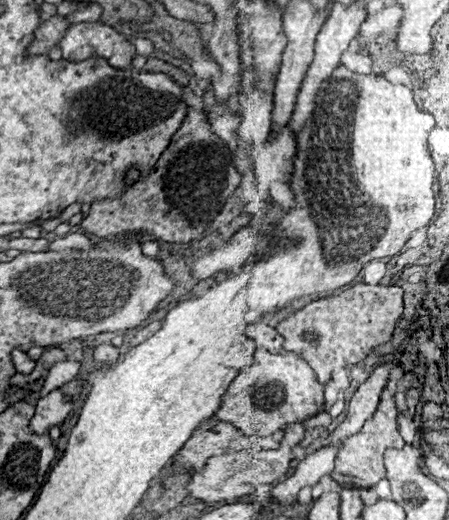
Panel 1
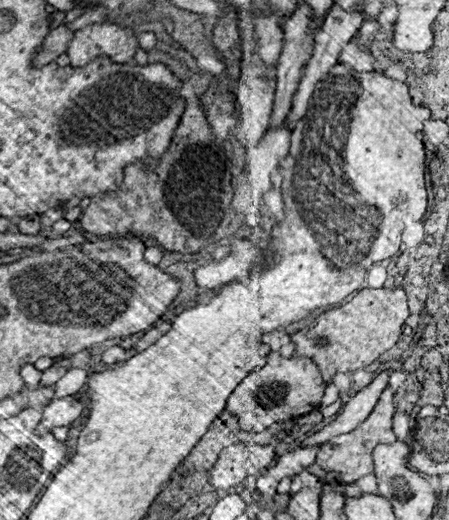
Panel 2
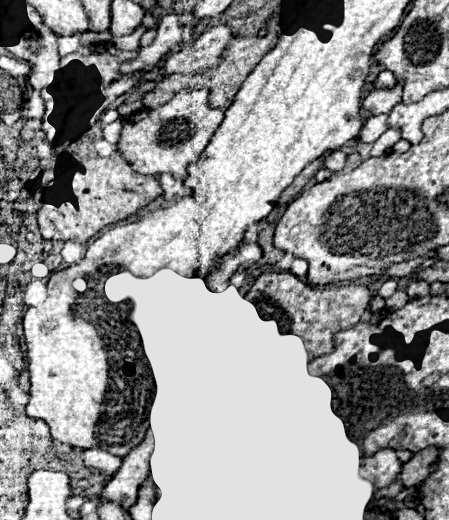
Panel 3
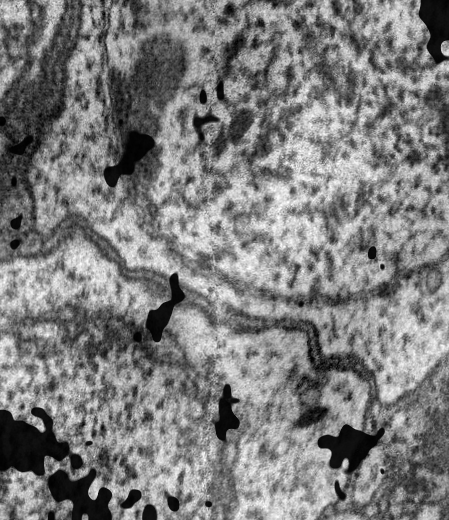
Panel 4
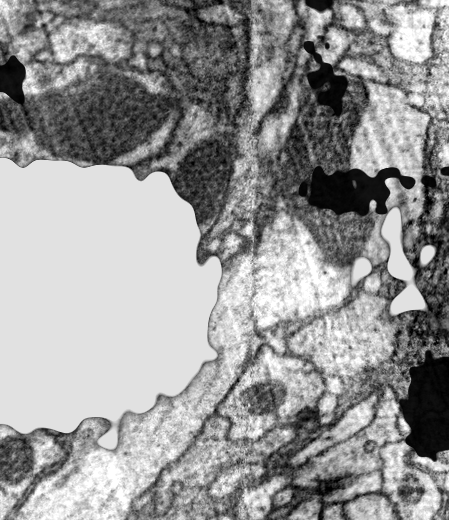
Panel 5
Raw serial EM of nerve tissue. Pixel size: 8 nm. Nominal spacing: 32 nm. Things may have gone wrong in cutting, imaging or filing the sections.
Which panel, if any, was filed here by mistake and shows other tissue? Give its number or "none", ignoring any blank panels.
4

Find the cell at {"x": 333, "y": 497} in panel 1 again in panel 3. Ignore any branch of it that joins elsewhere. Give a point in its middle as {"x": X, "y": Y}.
{"x": 125, "y": 16}

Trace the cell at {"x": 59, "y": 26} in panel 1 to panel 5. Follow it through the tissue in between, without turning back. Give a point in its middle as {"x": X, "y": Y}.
{"x": 21, "y": 51}

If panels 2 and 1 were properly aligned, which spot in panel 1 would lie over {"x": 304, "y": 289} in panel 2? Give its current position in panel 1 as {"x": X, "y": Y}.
{"x": 293, "y": 281}

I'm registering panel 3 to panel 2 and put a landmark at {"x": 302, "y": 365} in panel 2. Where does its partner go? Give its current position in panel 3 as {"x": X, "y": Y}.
{"x": 146, "y": 165}

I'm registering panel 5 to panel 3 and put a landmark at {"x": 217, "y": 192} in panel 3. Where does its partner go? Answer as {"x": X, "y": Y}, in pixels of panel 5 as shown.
{"x": 232, "y": 330}

